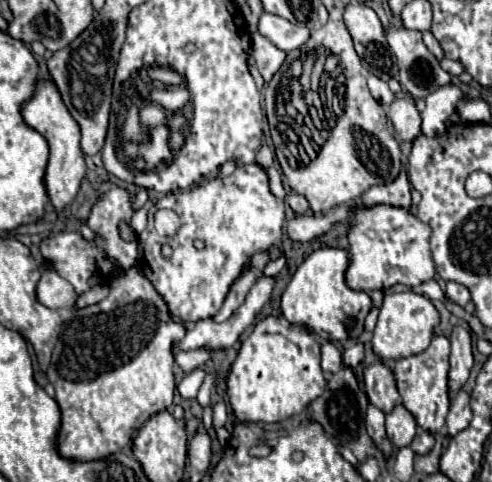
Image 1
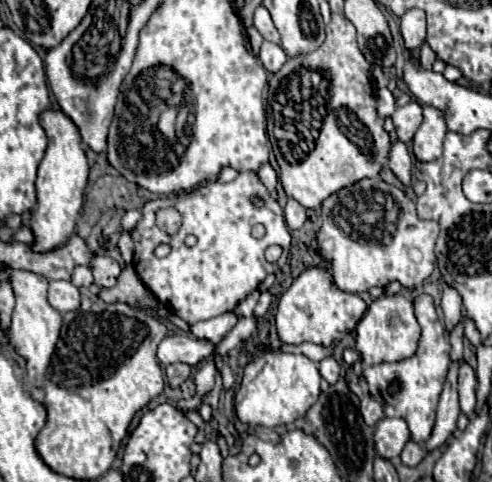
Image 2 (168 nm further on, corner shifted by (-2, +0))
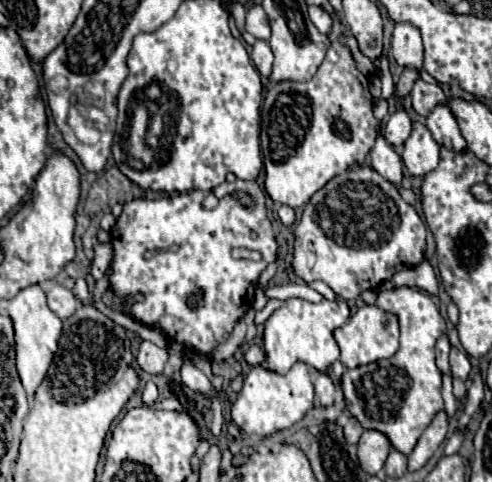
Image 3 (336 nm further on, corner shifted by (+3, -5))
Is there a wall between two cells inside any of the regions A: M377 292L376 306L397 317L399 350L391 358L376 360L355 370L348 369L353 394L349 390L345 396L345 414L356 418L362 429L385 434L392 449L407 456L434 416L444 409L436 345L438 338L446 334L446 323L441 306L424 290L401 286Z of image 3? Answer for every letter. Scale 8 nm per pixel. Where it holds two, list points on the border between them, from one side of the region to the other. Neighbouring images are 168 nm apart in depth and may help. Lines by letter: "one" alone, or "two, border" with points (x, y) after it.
A: one

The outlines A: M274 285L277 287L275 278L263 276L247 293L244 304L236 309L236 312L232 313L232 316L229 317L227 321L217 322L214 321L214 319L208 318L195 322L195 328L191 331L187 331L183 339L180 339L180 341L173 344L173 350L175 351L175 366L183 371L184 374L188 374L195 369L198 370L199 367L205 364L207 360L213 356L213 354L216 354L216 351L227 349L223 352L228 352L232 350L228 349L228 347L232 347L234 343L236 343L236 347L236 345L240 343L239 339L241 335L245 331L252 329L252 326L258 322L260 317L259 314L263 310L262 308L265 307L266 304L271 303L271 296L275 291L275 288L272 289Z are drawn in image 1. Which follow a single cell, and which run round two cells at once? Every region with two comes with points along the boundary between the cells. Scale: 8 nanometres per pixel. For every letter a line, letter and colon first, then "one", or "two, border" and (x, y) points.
A: two, border (175, 352), (206, 348), (213, 353)

